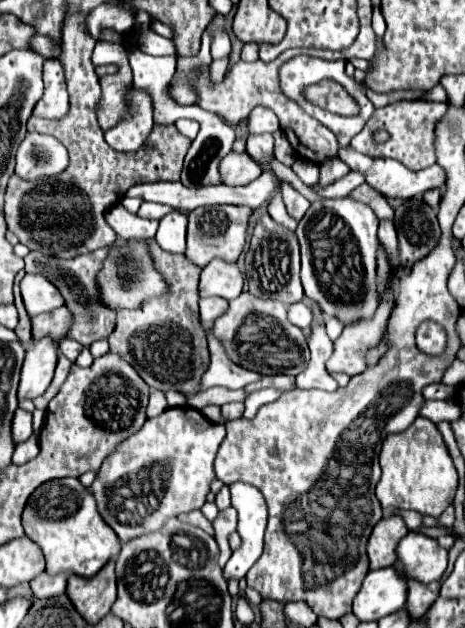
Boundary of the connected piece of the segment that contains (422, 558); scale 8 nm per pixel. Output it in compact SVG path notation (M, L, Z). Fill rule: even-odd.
M408 532L400 540L396 552L404 574L424 584L440 580L448 568L448 550L442 548L438 540L420 532Z

